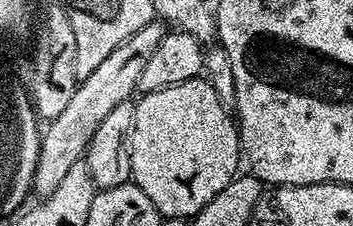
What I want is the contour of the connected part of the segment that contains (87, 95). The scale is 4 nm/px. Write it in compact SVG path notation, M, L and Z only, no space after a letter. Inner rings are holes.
M160 19L147 22L147 26L135 30L131 38L115 46L115 50L111 50L111 54L107 54L107 58L103 58L103 62L99 62L91 74L80 77L71 103L63 110L63 114L59 114L59 118L48 121L41 132L38 165L35 166L32 186L32 191L36 194L38 192L38 197L51 195L59 182L63 182L67 170L82 163L95 130L99 130L99 122L103 122L103 118L107 118L115 106L126 103L130 99L129 95L137 92L139 74L143 74L147 61L151 59L151 54L155 54L159 42L163 42L166 31L166 25Z

